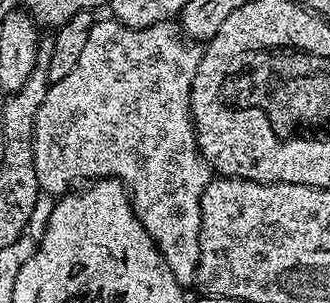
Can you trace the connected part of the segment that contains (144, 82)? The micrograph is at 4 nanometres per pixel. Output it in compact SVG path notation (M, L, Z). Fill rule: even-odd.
M114 18L107 19L97 19L93 23L90 35L86 38L86 47L82 49L82 54L79 56L77 64L74 65L74 70L70 70L70 74L66 74L66 78L49 84L46 99L42 102L42 106L38 106L32 134L34 174L38 176L41 193L48 195L49 192L52 198L59 198L73 191L81 182L91 182L101 178L119 180L127 188L136 217L140 219L142 226L155 242L156 249L162 254L170 274L181 286L188 286L196 279L196 267L200 253L200 199L202 190L206 190L210 179L208 163L202 158L200 147L196 141L196 128L192 125L192 111L190 110L190 90L194 82L194 74L198 70L202 48L199 43L189 42L185 39L179 27L172 22L145 28L131 28L125 24L119 24Z

